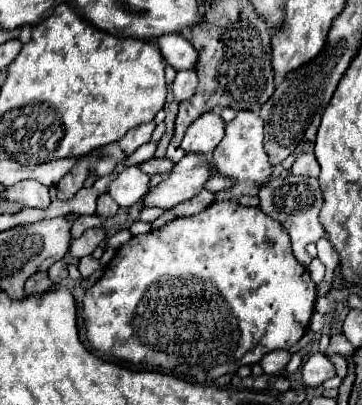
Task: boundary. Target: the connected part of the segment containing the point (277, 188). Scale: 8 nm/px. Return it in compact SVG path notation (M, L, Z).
M287 176L287 178L273 178L269 182L265 182L265 186L261 186L259 190L259 208L269 214L273 220L277 220L291 236L291 244L293 244L293 254L295 258L301 262L301 250L305 250L307 244L317 242L319 238L325 236L325 230L319 222L319 210L323 204L323 196L321 196L321 188L317 178L307 178L307 176Z

